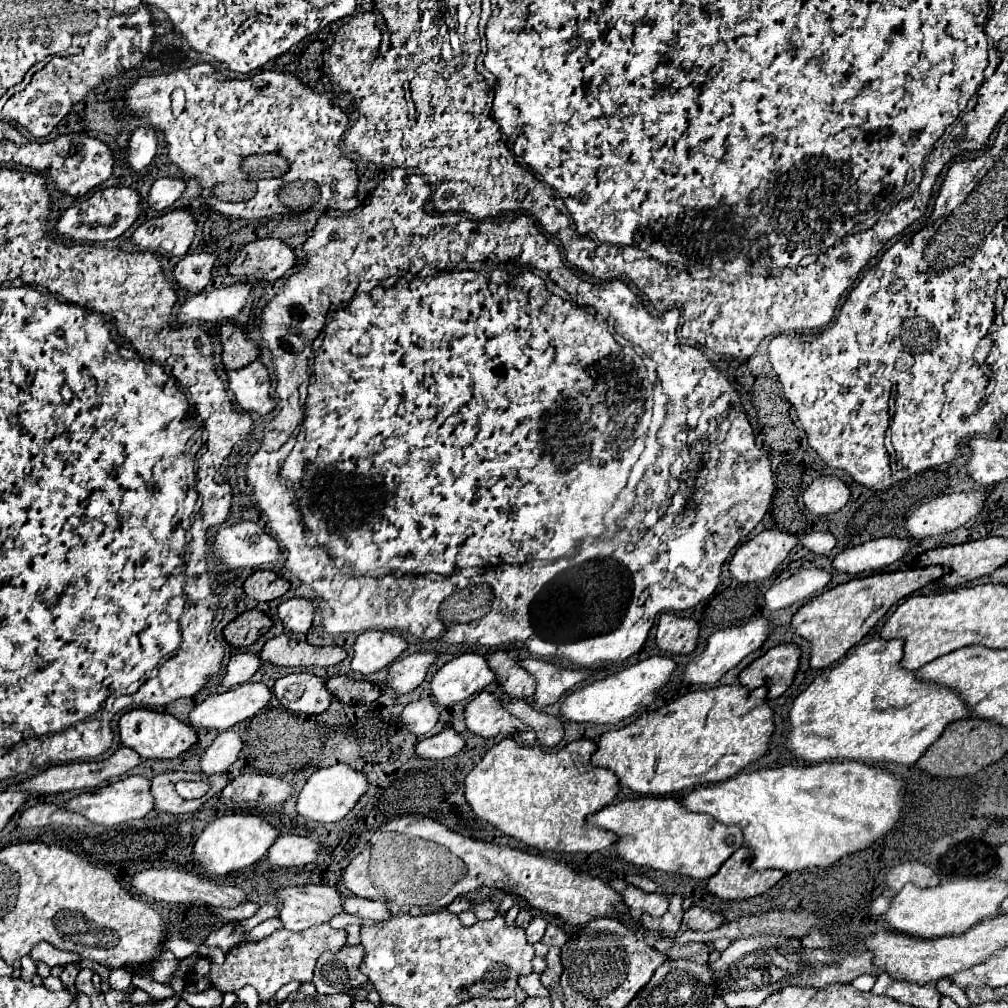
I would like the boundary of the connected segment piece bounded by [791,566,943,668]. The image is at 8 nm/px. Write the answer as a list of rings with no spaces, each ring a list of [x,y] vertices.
[[[939,566],[873,574],[867,578],[855,578],[849,582],[837,584],[835,588],[809,600],[791,618],[791,630],[811,644],[809,666],[811,668],[827,668],[833,662],[837,662],[839,658],[843,658],[845,652],[851,646],[855,646],[895,602],[899,602],[901,598],[909,596],[915,590],[923,588],[925,584],[935,582],[939,574],[943,574],[943,570]]]

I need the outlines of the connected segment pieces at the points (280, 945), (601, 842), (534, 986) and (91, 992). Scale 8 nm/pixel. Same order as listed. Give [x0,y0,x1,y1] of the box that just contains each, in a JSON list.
[[205,924,347,1004],[465,738,619,852],[519,972,547,996],[75,969,98,996]]

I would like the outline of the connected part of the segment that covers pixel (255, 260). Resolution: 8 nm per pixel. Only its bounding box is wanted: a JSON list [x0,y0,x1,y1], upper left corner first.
[229,238,295,282]

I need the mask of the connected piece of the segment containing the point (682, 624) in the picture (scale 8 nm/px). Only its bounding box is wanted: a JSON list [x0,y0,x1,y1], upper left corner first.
[657,614,699,654]

